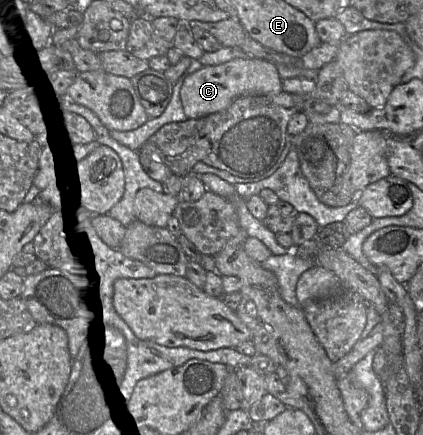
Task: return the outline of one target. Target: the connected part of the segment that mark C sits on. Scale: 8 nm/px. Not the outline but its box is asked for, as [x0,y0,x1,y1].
[180,58,282,119]

